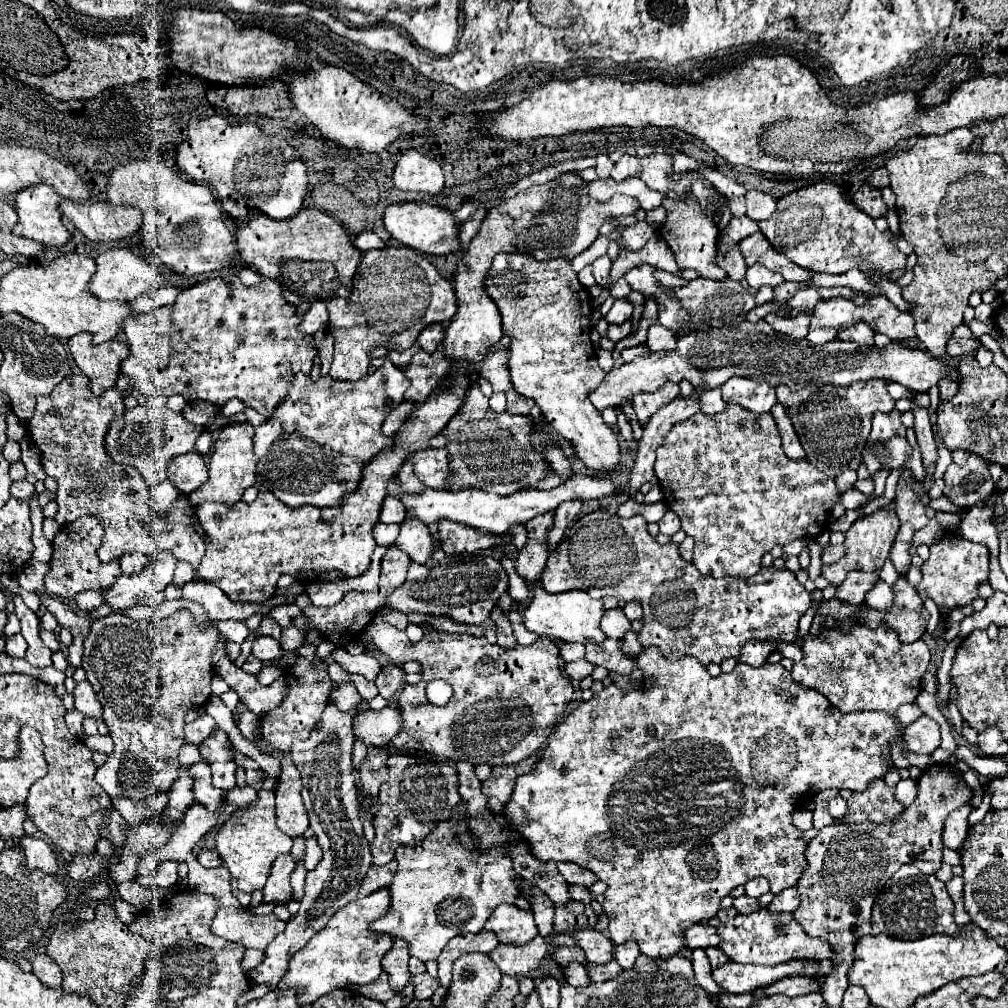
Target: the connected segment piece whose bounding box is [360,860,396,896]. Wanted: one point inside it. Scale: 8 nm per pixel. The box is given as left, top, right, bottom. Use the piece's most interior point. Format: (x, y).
(378, 876)

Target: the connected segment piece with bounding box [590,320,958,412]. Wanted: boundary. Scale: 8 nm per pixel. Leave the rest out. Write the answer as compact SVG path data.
M764 320L756 324L742 324L740 328L712 328L708 332L692 332L686 336L680 336L676 340L674 350L660 350L650 352L648 356L634 358L630 364L622 364L616 370L610 370L598 386L590 394L592 404L596 410L604 410L608 406L618 406L622 400L632 398L638 392L654 392L666 382L680 382L688 380L692 386L706 390L720 388L720 384L704 384L704 378L732 378L732 376L744 376L752 380L766 380L770 386L784 384L790 390L800 390L806 386L822 386L822 384L834 384L834 386L850 386L856 380L868 380L868 378L886 378L892 382L898 382L906 386L912 394L928 392L932 384L938 384L940 378L956 378L958 380L957 367L944 364L940 358L930 358L924 350L912 350L904 348L900 344L876 348L876 346L858 346L854 342L842 342L832 340L822 346L810 344L806 338L792 340L790 336L776 332L770 324Z

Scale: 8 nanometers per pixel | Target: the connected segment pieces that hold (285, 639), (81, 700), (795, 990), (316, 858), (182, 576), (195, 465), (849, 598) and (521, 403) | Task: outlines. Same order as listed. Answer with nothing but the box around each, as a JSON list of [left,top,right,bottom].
[[280,626,306,650],[74,680,102,718],[754,976,820,996],[304,838,322,870],[172,562,196,586],[168,452,208,494],[836,570,880,604],[506,388,534,414]]

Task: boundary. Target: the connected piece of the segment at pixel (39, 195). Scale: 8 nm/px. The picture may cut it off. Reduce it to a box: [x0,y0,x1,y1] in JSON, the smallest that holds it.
[14,184,70,248]

